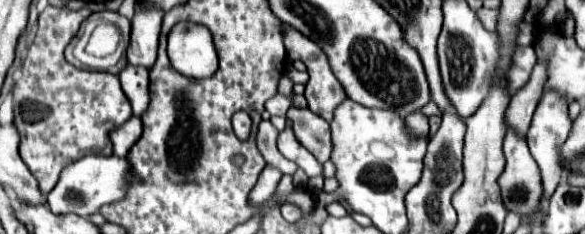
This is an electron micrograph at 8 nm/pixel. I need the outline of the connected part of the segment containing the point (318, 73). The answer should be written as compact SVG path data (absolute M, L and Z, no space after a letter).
M286 27L286 51L292 59L300 59L308 69L308 83L306 83L306 101L308 109L330 123L334 117L334 109L346 101L346 93L338 79L334 77L328 57L312 39L302 35L300 31Z

